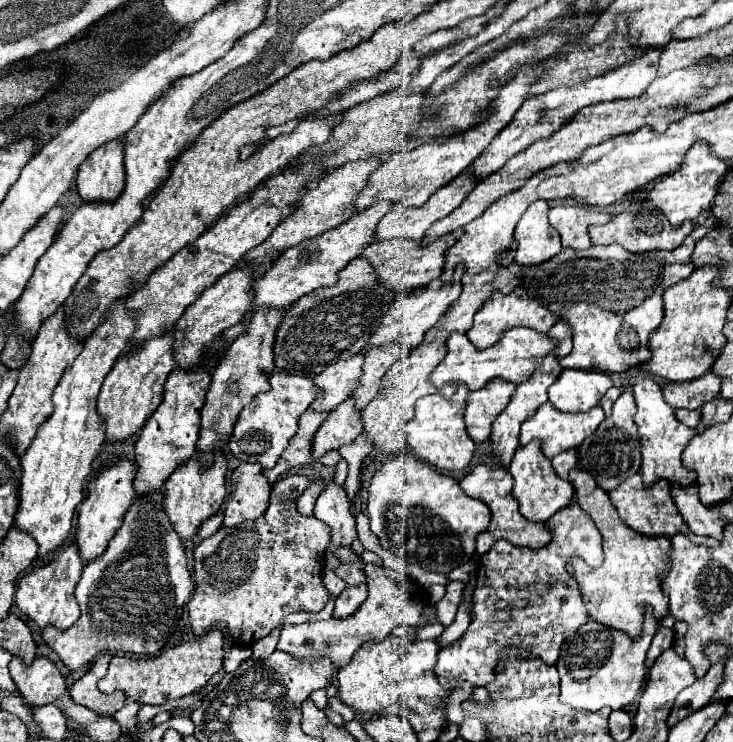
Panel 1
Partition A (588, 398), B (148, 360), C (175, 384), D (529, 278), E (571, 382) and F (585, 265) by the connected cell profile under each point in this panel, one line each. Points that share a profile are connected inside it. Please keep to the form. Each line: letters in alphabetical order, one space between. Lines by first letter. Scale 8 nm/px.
A E
B
C
D F

